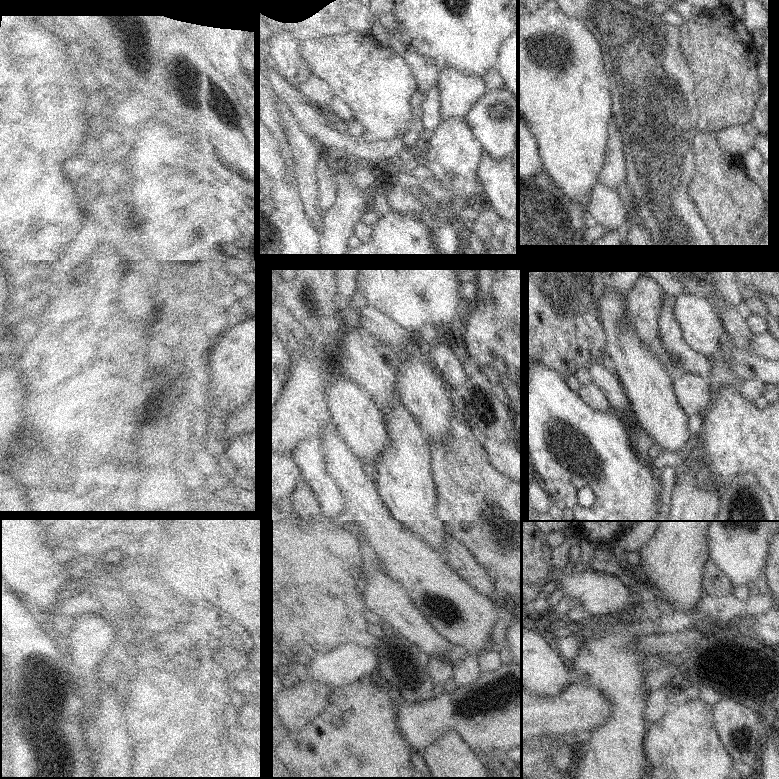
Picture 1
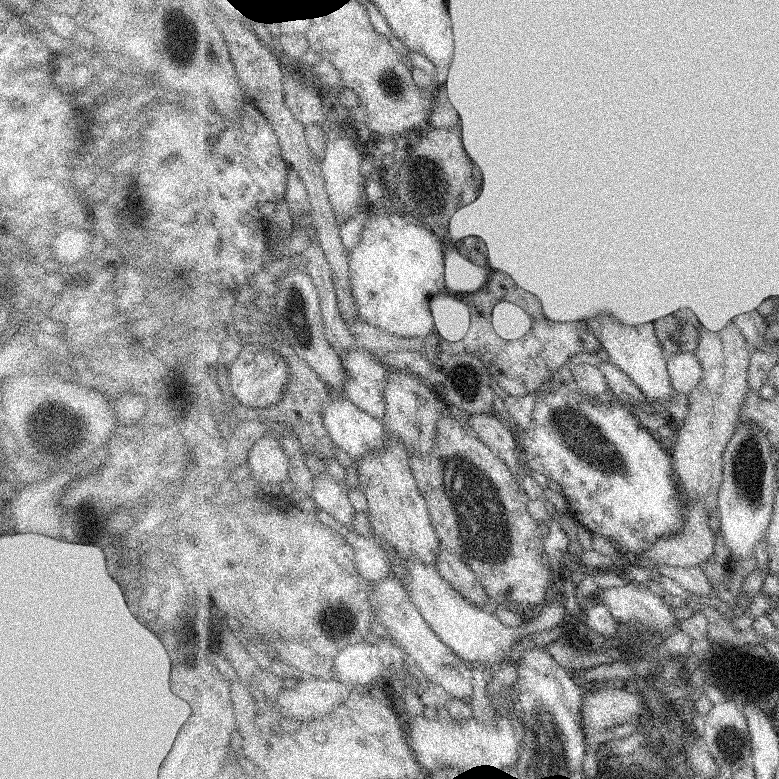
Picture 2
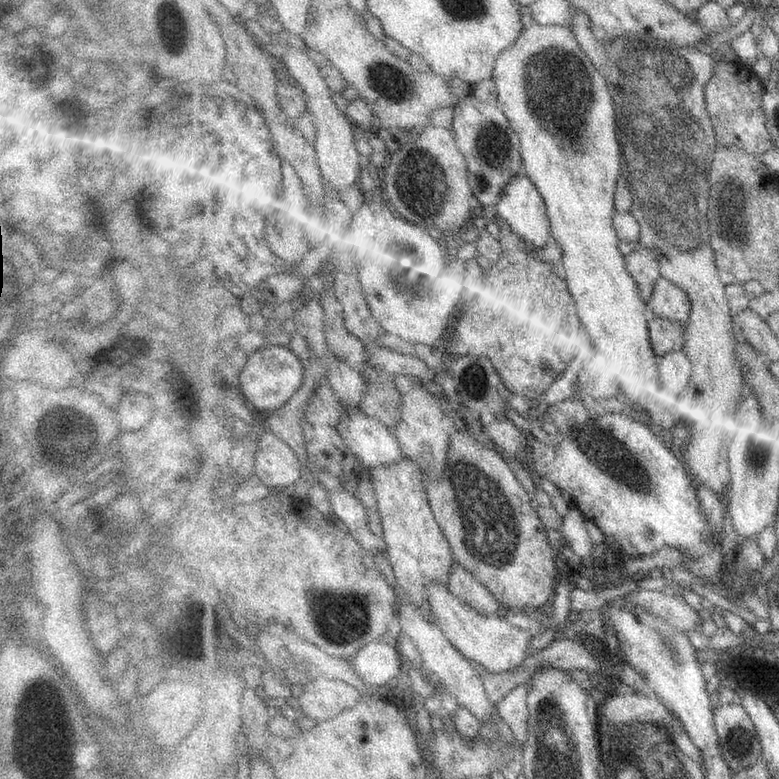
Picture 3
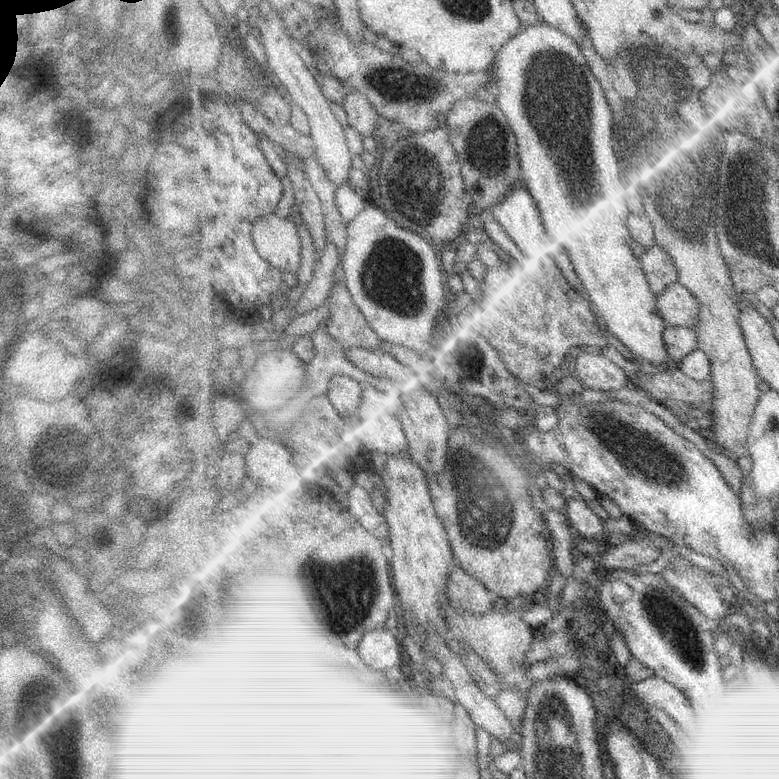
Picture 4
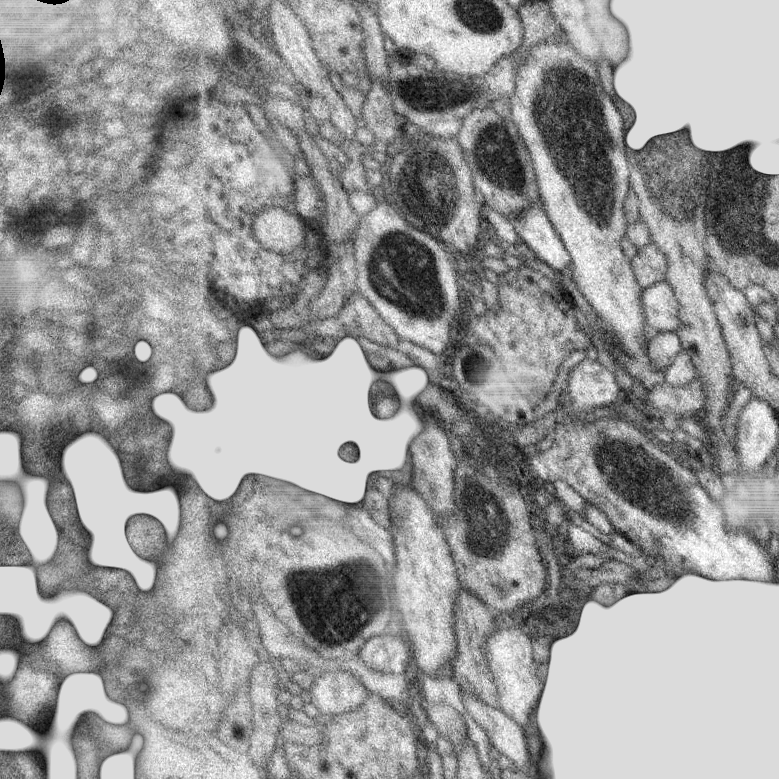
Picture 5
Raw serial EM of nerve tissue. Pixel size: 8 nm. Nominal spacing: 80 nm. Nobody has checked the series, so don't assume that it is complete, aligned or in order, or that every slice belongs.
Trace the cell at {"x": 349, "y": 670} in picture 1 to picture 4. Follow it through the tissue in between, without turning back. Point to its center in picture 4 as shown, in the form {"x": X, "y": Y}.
{"x": 382, "y": 651}

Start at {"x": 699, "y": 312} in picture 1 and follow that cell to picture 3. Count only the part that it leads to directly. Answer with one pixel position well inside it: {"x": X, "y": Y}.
{"x": 670, "y": 303}

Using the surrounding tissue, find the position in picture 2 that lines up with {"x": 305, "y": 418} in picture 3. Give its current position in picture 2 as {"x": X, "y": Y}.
{"x": 299, "y": 416}

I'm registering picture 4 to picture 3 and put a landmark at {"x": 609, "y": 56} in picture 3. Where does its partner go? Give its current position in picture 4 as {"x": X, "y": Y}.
{"x": 605, "y": 56}

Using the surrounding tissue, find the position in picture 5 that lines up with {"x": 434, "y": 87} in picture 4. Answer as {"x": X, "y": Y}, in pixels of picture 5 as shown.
{"x": 445, "y": 94}

